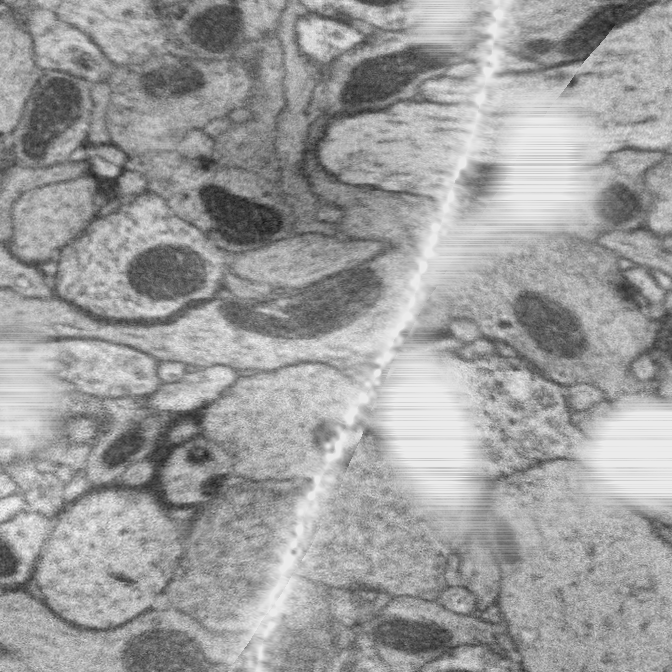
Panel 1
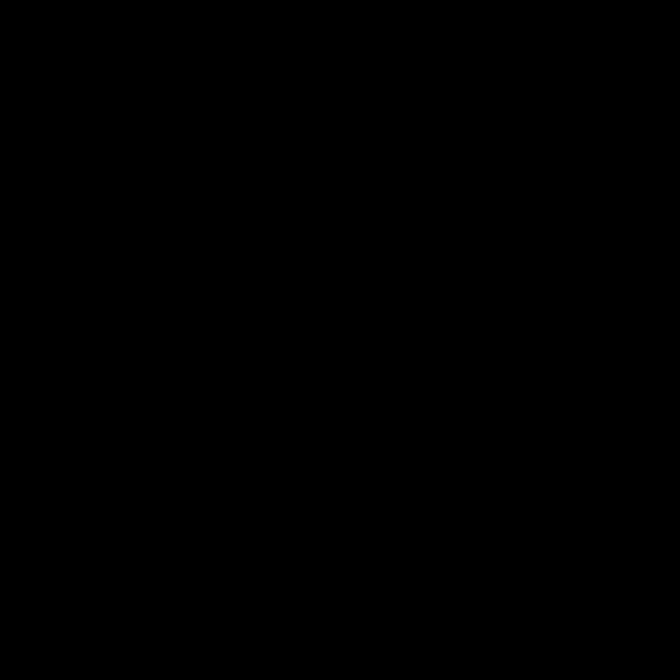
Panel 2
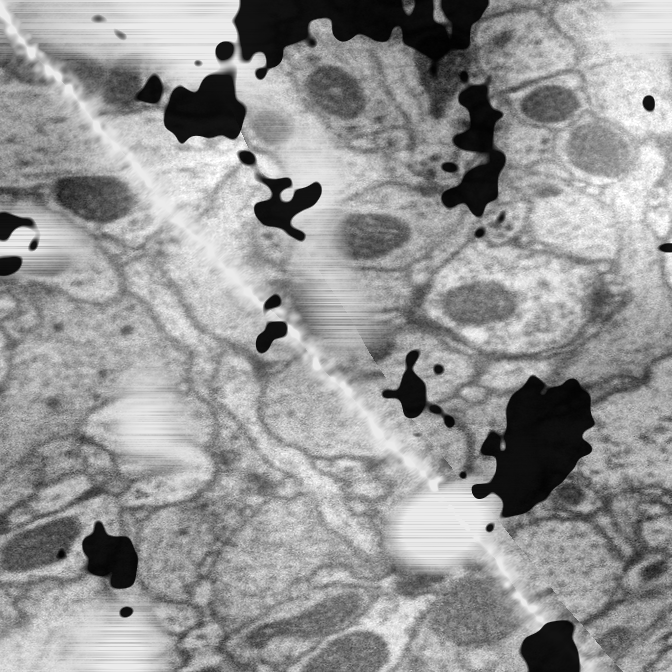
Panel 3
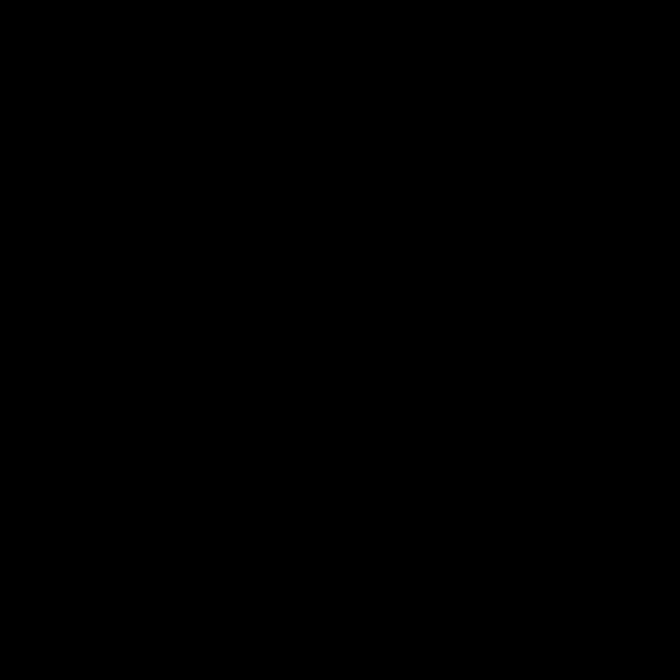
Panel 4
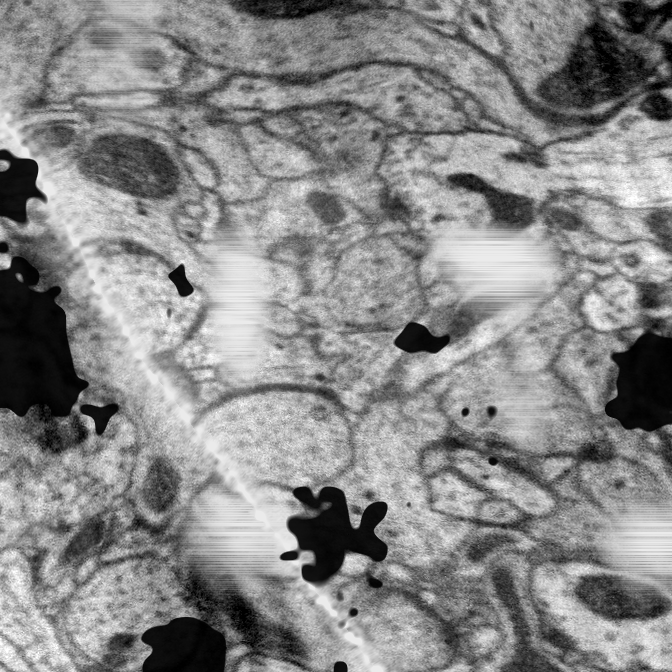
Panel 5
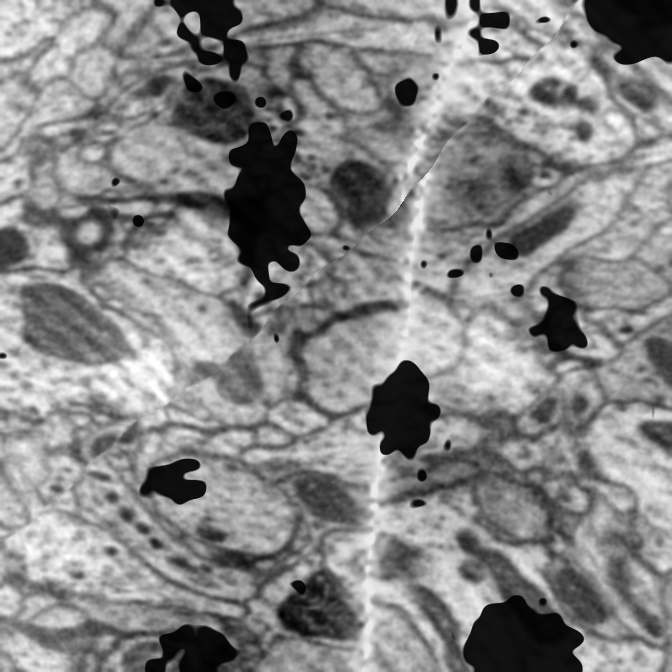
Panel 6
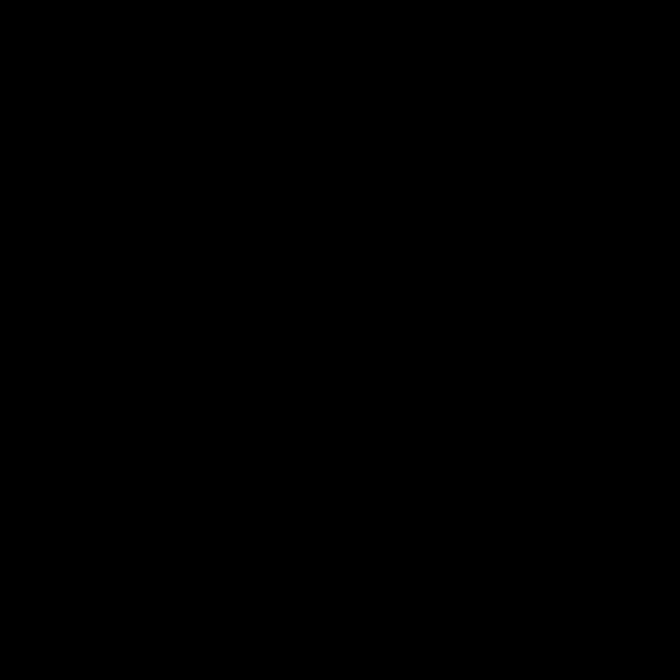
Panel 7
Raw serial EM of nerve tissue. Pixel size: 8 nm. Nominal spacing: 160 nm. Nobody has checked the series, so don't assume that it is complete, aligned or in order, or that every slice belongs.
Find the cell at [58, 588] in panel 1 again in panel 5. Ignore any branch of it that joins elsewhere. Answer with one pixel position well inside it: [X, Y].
[134, 618]

